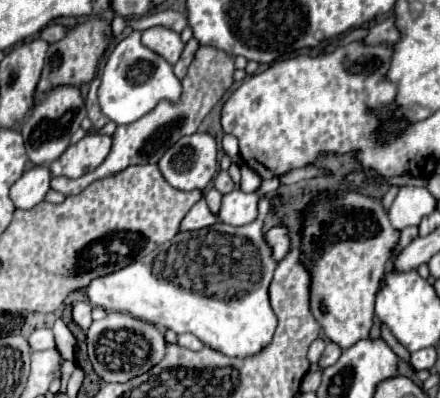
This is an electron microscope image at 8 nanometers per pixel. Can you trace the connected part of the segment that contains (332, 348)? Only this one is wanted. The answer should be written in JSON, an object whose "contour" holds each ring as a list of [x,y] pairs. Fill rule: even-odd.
{"contour":[[[328,341],[328,343],[326,343],[326,349],[324,349],[324,353],[322,353],[320,361],[318,361],[318,365],[320,365],[322,369],[326,369],[326,367],[334,365],[334,363],[338,361],[338,357],[340,357],[338,353],[340,353],[338,345],[336,345],[336,343],[332,343],[332,341]]]}

